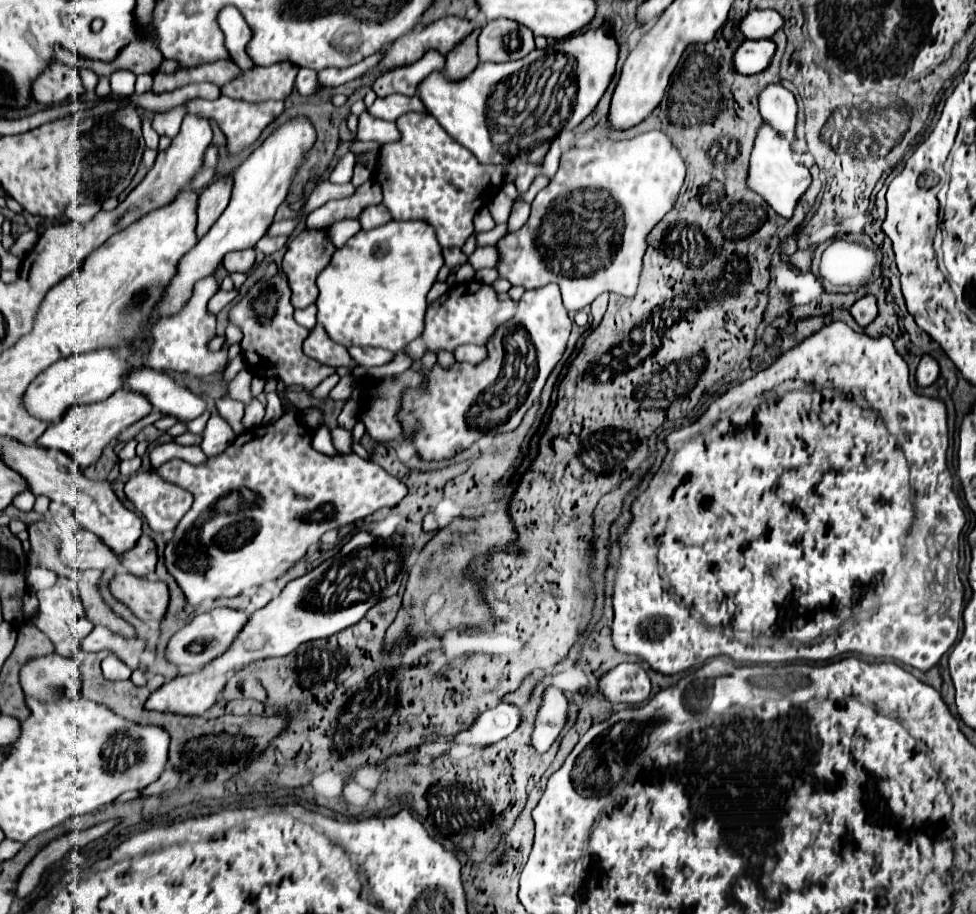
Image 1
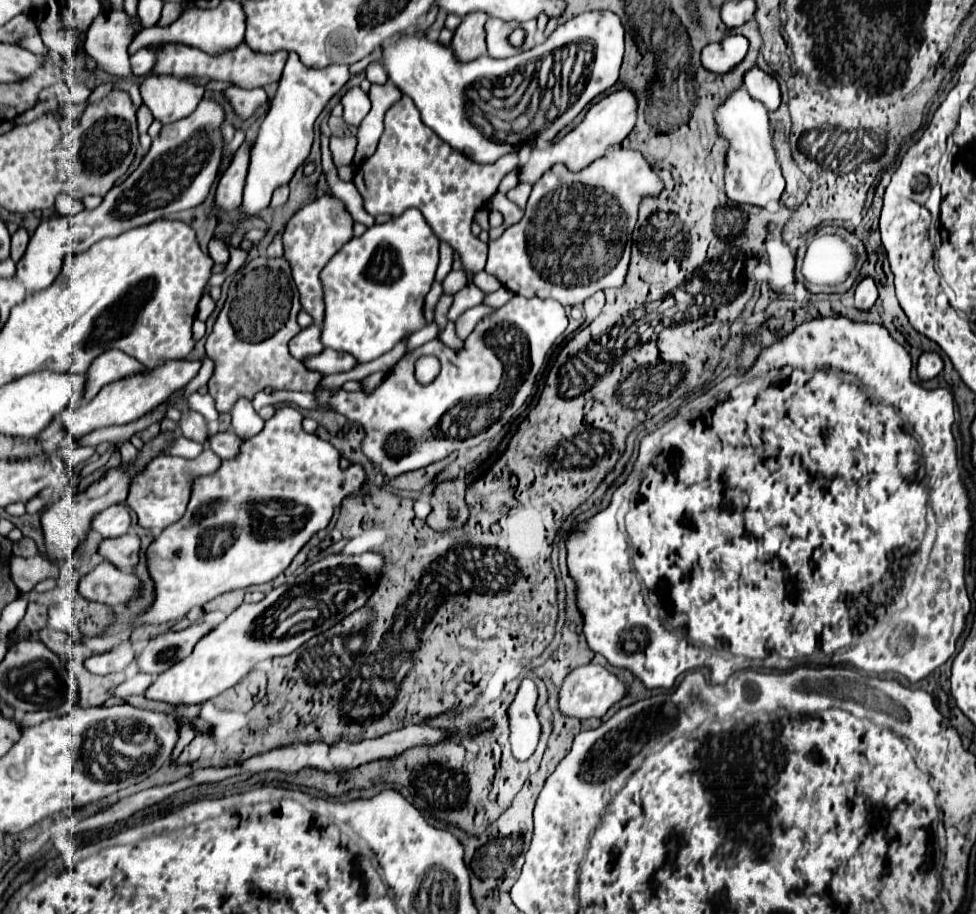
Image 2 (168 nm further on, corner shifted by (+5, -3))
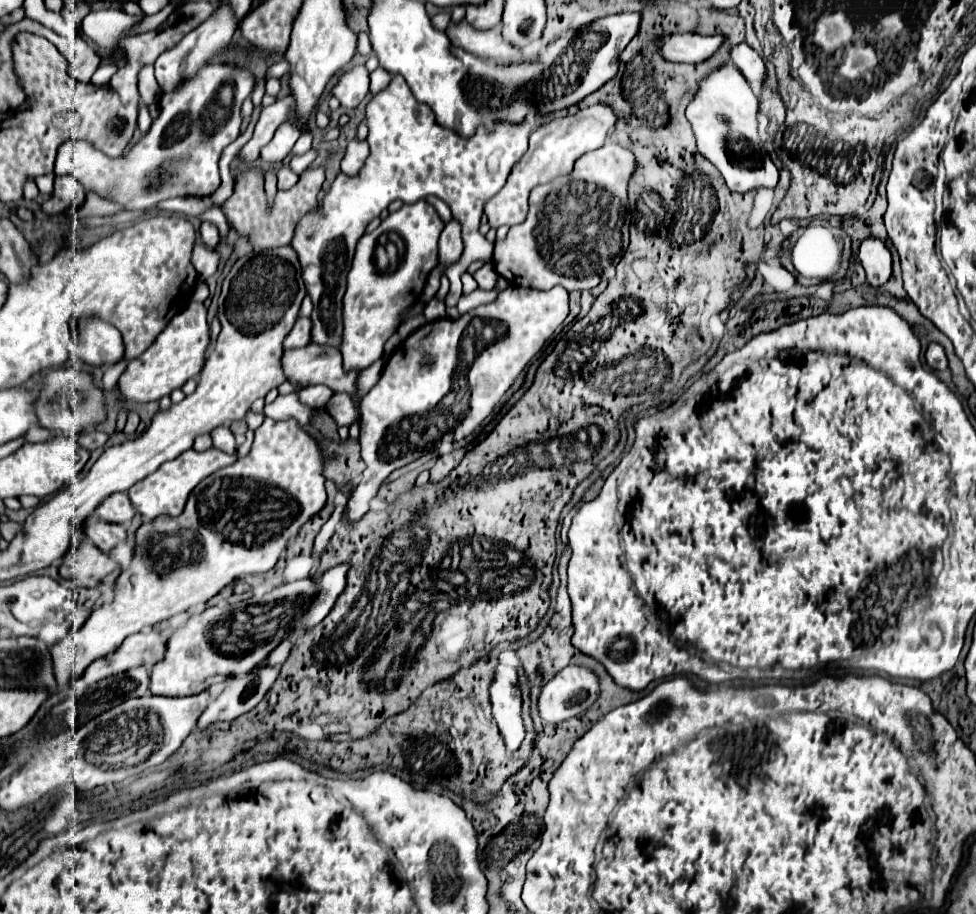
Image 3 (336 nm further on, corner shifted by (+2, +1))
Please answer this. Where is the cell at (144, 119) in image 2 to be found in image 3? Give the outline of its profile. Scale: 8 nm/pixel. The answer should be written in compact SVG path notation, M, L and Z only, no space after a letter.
M144 66L140 70L140 84L138 84L138 90L140 90L140 106L148 108L152 102L160 100L162 92L156 84L156 78L154 78L154 68L152 66Z

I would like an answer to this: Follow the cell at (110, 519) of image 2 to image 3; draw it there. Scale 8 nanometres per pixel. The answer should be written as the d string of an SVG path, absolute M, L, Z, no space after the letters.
M112 494L110 498L104 500L104 504L96 510L96 516L102 518L104 522L114 522L114 524L124 524L130 522L134 516L132 502L128 494Z

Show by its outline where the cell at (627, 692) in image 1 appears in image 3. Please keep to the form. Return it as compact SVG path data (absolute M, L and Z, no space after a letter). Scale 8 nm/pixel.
M566 666L544 688L538 698L540 716L548 722L564 722L582 714L600 694L600 678L586 666Z

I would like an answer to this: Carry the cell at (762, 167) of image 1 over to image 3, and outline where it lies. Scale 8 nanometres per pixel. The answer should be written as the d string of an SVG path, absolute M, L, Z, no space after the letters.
M732 62L702 80L696 98L686 108L686 118L692 124L700 154L720 170L732 192L746 194L758 188L776 188L780 172L758 134L758 96Z

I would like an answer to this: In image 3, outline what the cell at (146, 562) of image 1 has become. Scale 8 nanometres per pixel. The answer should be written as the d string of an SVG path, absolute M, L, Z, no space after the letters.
M90 516L86 520L84 536L88 540L92 540L102 552L110 554L112 548L116 548L120 542L124 542L128 538L126 530L128 530L126 524L110 524L110 522L102 522L96 516Z

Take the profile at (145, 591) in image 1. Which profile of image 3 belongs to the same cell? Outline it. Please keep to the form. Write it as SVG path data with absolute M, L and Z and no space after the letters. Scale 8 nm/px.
M86 538L80 542L80 546L72 546L64 556L60 574L68 580L74 580L76 586L96 588L116 568L118 564Z

